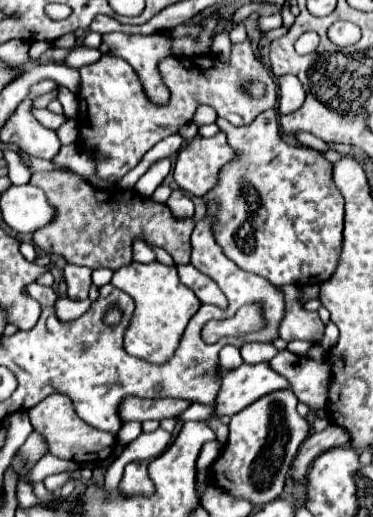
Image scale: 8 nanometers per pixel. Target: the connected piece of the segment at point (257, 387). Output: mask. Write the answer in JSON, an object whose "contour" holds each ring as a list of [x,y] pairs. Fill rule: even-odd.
{"contour":[[[259,363],[259,365],[241,365],[239,369],[233,371],[221,371],[223,373],[223,383],[219,389],[219,395],[215,399],[217,403],[217,415],[235,415],[241,409],[245,409],[247,405],[255,403],[257,399],[273,393],[273,391],[281,391],[281,389],[289,389],[289,381],[283,379],[279,373],[271,371],[271,367],[267,367],[267,363]]]}

